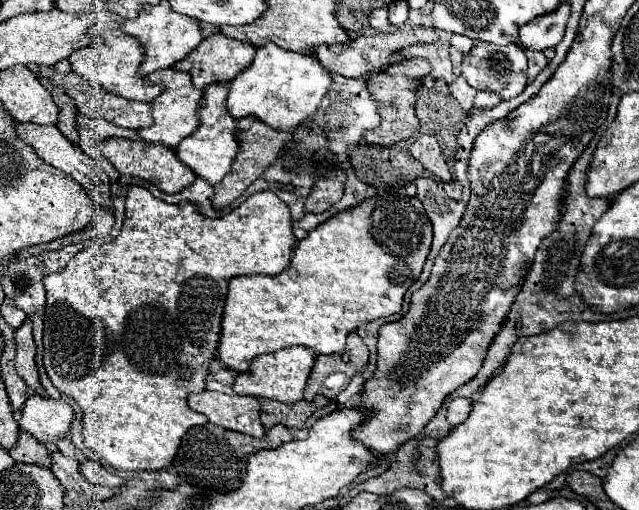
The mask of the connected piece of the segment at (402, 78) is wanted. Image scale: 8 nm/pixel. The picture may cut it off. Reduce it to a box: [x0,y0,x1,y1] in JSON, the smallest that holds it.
[365,57,431,143]

